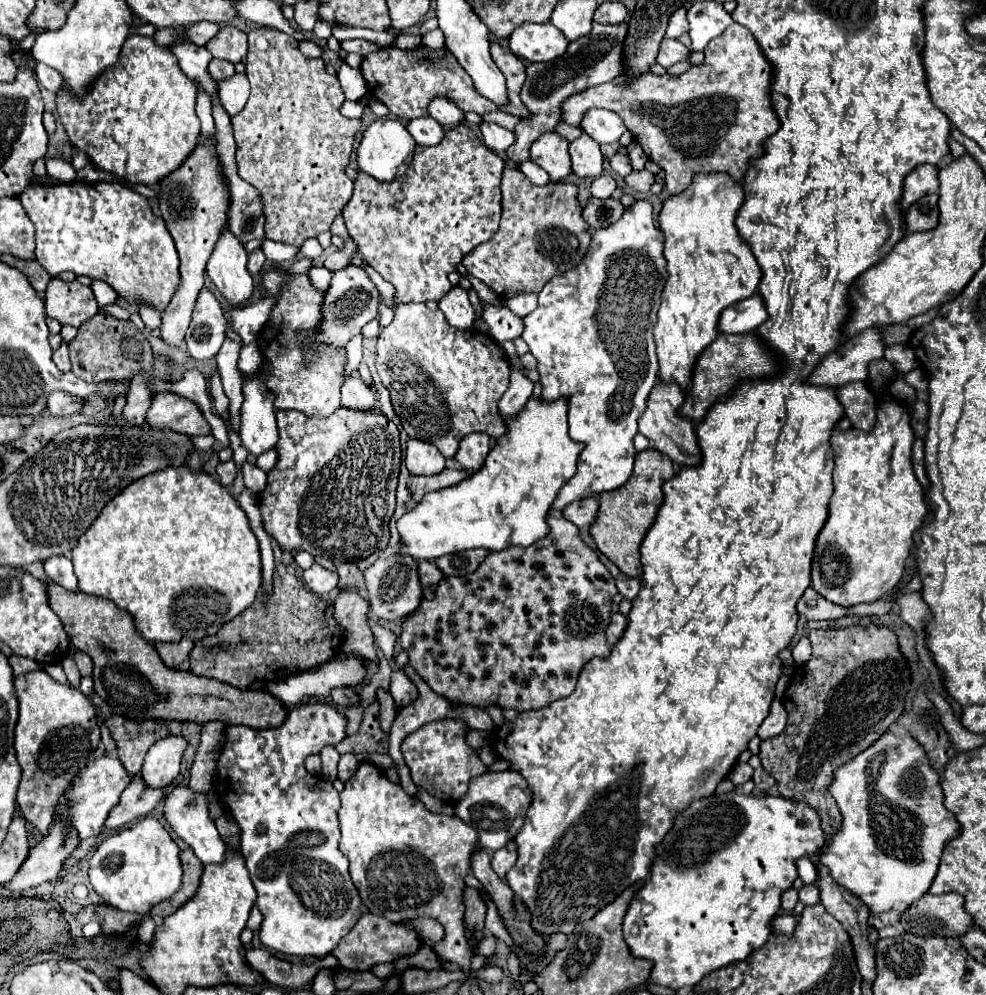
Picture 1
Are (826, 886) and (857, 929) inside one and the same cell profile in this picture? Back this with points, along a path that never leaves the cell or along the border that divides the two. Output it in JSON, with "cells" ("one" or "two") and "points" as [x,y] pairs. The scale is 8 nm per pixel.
{"cells":"one","points":[[839,907]]}

